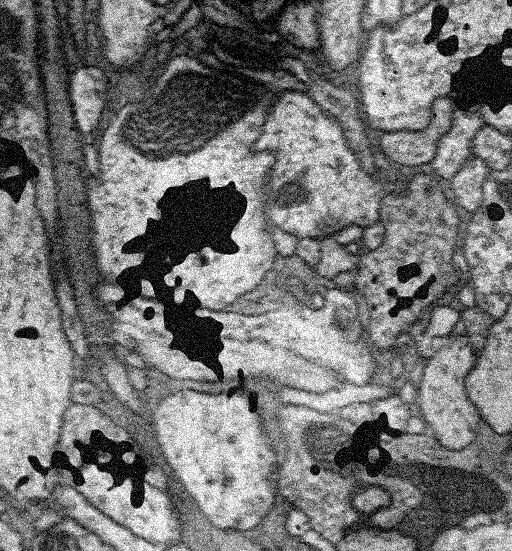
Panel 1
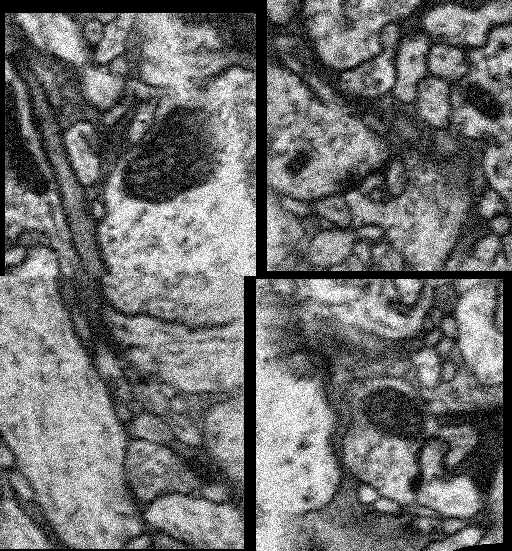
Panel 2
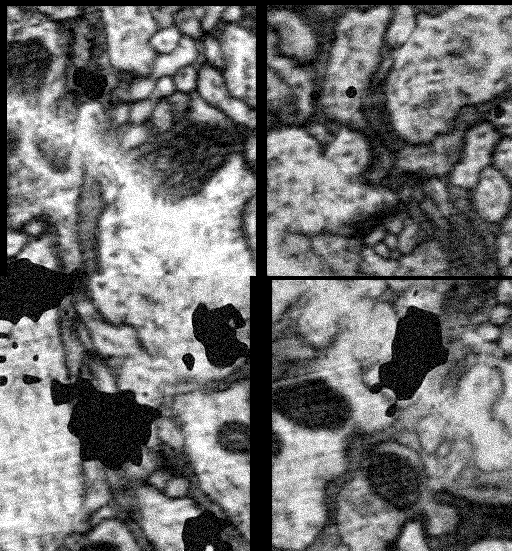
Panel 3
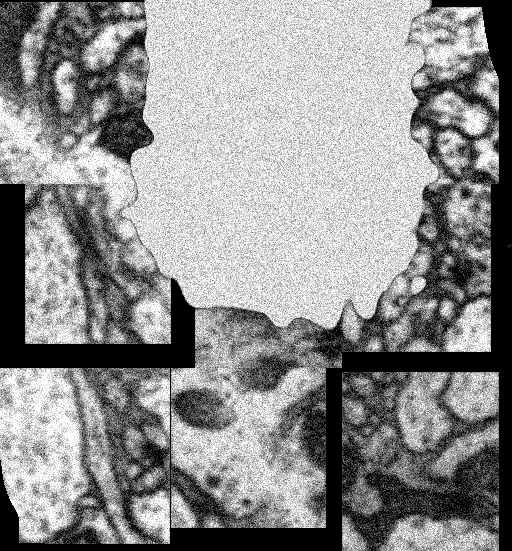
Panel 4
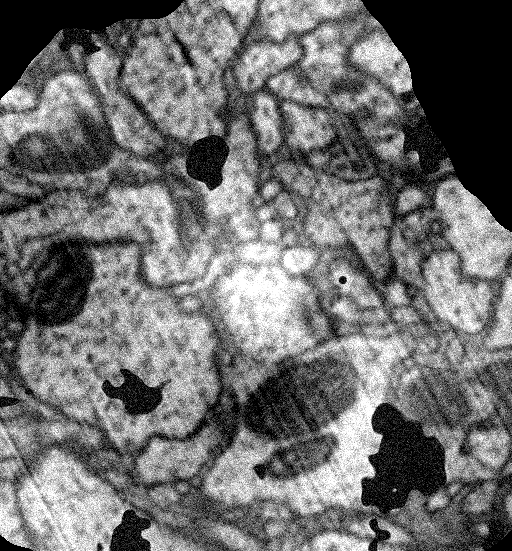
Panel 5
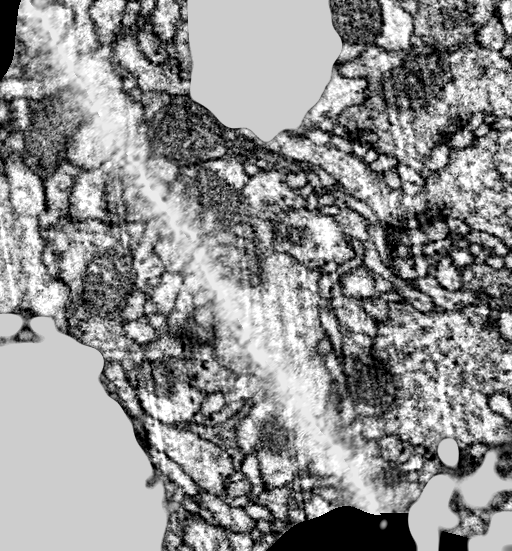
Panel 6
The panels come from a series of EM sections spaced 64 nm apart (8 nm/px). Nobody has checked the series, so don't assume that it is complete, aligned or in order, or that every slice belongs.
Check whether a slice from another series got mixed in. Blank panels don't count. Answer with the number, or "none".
6

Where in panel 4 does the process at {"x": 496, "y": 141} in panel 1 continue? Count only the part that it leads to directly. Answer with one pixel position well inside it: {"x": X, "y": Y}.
{"x": 453, "y": 147}

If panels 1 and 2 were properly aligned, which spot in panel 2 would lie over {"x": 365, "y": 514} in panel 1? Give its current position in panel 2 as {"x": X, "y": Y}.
{"x": 432, "y": 464}

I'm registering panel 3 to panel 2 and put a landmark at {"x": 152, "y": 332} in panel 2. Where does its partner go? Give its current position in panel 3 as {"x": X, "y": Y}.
{"x": 133, "y": 346}

